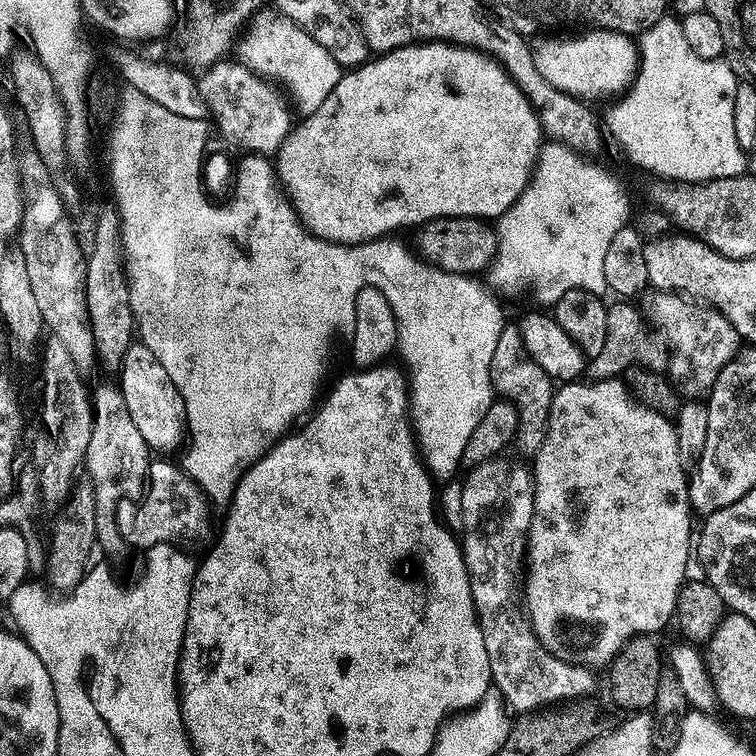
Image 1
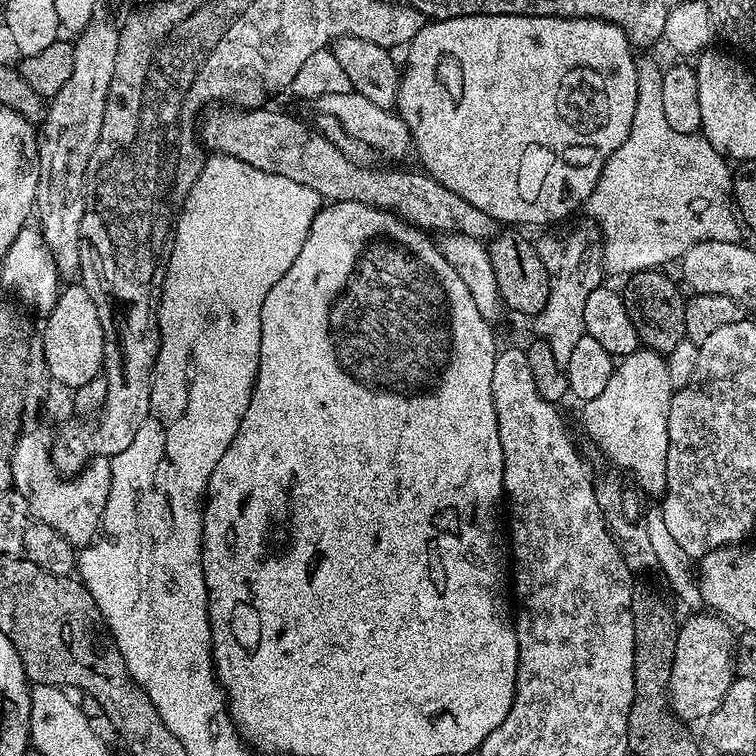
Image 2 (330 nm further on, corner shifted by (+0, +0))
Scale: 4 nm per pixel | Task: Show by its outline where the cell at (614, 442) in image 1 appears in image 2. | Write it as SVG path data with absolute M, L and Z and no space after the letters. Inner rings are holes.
M641 346L634 354L623 357L613 367L610 382L606 382L602 394L598 394L598 398L587 401L583 405L585 434L617 464L613 464L617 469L623 470L635 481L641 493L649 492L656 498L663 497L666 486L668 419L673 391L667 359L661 353L651 352L649 348Z

